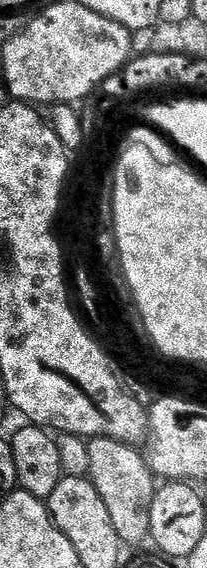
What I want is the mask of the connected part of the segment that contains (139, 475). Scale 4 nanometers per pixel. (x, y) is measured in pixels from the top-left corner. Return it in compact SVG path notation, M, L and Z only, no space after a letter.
M92 439L89 447L91 449L89 479L91 485L97 490L101 502L105 502L105 510L109 514L113 530L124 545L146 541L151 530L149 526L151 501L157 495L156 481L146 463L142 459L134 460L127 453L128 445L118 440Z

